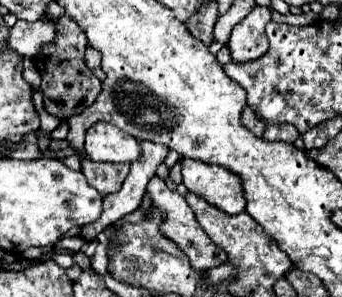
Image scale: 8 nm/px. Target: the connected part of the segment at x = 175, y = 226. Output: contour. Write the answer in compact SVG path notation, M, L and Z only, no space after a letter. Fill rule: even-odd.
M153 176L147 184L147 194L151 198L151 206L157 208L165 216L165 220L159 226L161 234L165 234L166 238L172 240L187 255L194 270L209 270L225 262L225 252L217 244L213 244L211 238L201 230L201 226L197 224L197 218L193 216L193 210L189 208L187 200L179 192L169 190L161 178Z

